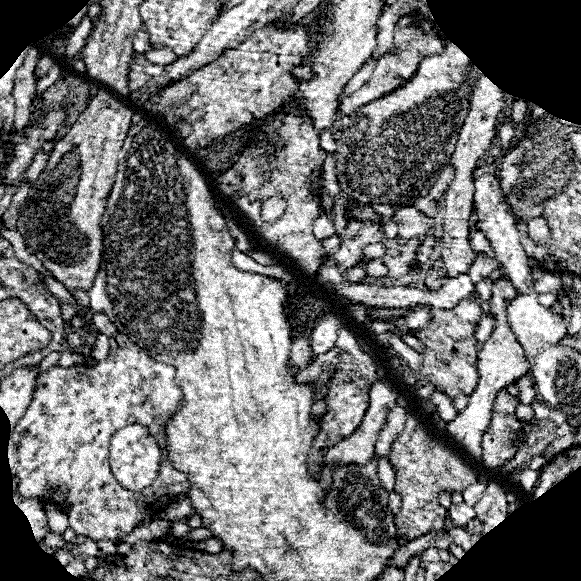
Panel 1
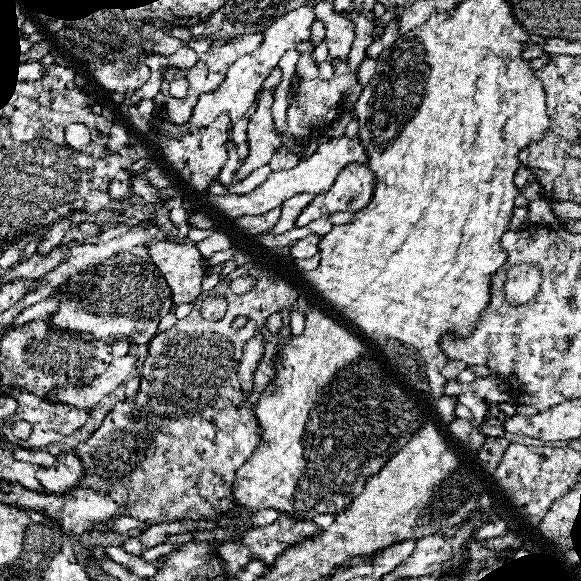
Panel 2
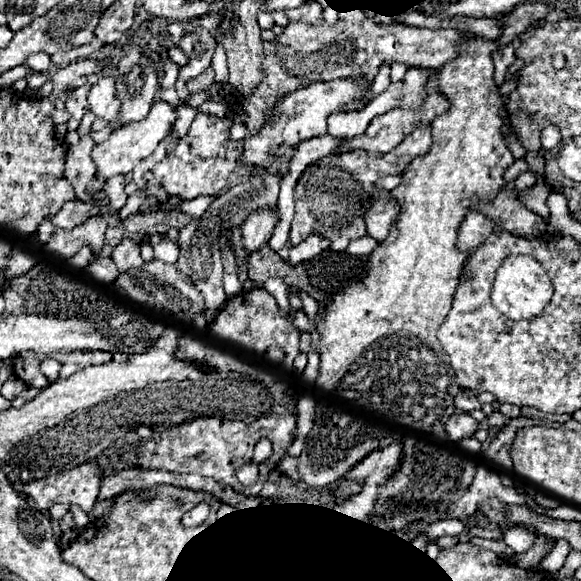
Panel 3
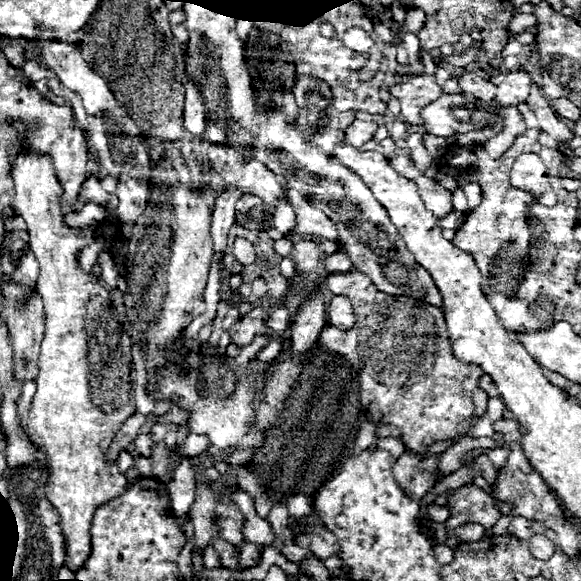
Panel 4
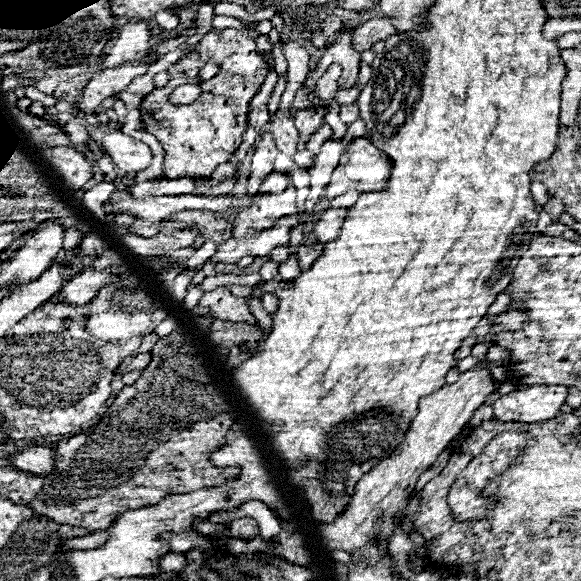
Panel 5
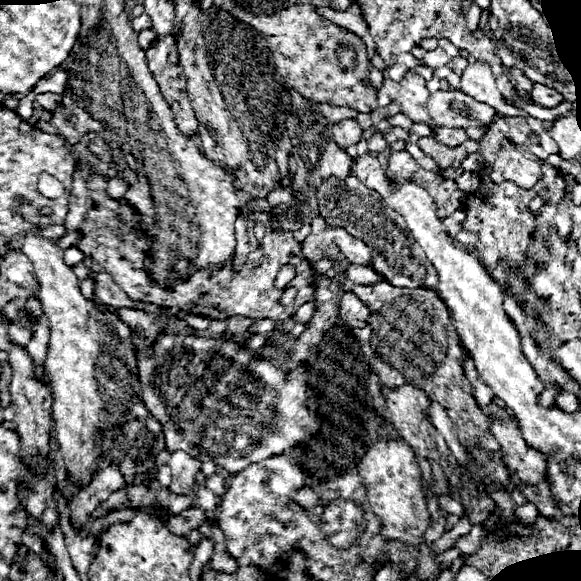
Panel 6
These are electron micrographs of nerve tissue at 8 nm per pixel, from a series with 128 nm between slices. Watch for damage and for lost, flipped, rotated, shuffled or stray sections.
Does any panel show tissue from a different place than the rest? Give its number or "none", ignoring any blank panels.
none

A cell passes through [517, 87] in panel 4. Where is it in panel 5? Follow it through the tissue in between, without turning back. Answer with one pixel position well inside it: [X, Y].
[131, 155]

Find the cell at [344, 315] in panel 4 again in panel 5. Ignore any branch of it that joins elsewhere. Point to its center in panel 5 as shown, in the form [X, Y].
[328, 228]

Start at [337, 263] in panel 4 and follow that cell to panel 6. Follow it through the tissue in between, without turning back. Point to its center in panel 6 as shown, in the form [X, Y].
[363, 276]

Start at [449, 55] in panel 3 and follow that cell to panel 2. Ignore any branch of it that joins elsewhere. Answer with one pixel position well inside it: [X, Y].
[313, 107]

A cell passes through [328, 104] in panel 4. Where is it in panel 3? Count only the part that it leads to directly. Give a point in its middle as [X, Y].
[175, 301]

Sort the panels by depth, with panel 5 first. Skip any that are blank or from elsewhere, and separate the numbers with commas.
5, 2, 1, 3, 6, 4

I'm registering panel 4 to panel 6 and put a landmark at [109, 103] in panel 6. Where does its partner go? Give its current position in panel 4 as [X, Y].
[127, 78]

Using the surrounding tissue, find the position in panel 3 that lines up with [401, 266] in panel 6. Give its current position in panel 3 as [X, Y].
[268, 200]

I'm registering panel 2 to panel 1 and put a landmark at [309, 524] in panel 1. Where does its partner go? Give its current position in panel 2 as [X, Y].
[448, 117]

